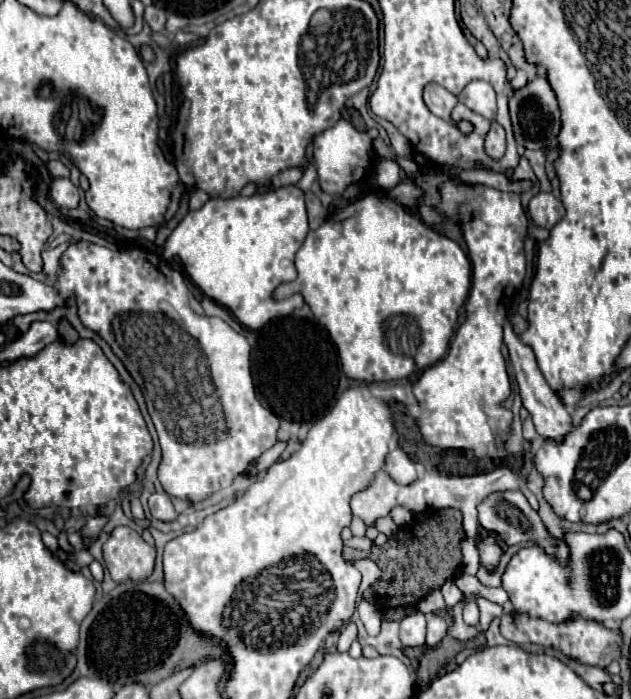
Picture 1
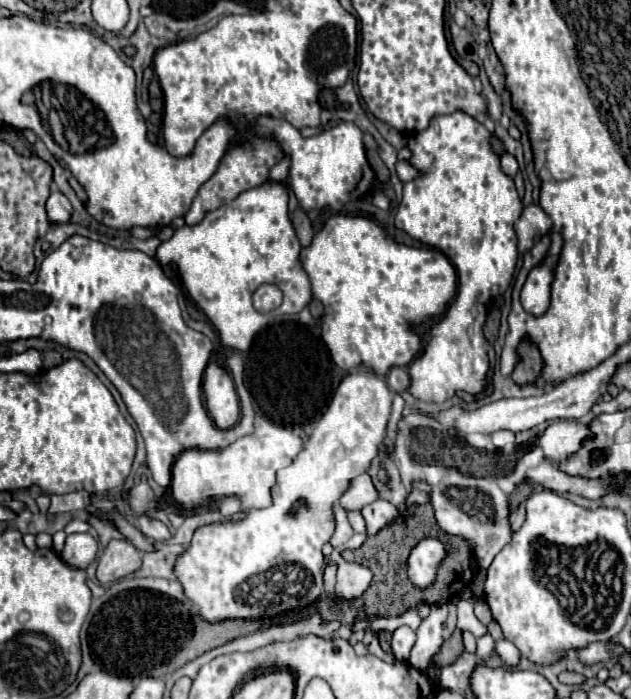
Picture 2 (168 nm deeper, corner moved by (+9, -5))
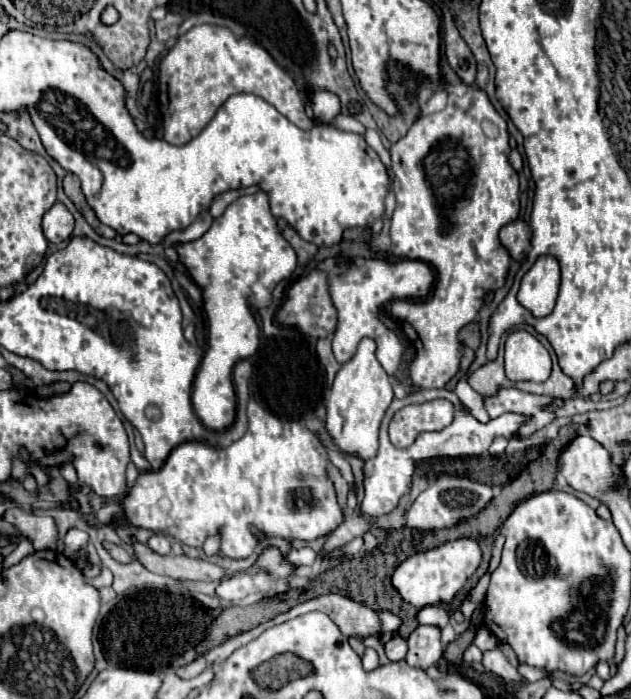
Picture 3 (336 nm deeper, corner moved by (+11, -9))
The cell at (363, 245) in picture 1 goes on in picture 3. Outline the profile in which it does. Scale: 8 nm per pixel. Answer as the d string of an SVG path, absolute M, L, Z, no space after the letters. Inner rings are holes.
M325 259L317 267L329 273L331 297L339 313L339 323L333 337L333 353L337 361L349 361L359 341L363 337L373 337L377 341L377 359L381 361L385 371L393 375L401 361L401 343L397 335L381 323L379 311L385 303L393 301L393 297L425 297L425 293L429 293L429 285L433 285L433 271L429 269L429 265L425 265L423 261L357 259L355 263L347 263L345 259Z

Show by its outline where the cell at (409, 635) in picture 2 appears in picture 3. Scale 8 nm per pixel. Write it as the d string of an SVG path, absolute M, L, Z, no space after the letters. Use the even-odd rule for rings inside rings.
M395 633L385 643L385 655L389 657L389 661L401 661L401 659L405 659L405 653L407 653L407 641L399 633Z

